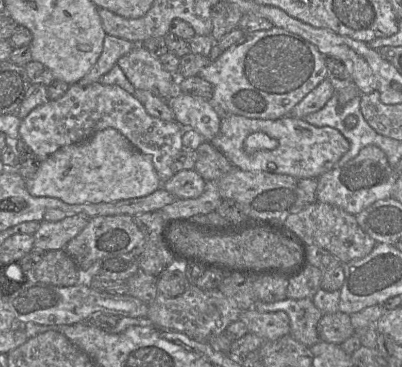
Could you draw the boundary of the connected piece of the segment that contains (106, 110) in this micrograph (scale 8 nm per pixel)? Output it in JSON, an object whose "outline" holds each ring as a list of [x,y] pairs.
{"outline":[[[100,81],[87,86],[72,84],[62,97],[34,108],[23,118],[19,134],[42,162],[58,149],[84,141],[107,128],[118,130],[136,149],[152,159],[161,184],[175,174],[172,164],[183,149],[184,128],[175,120],[164,121],[149,115],[139,100],[117,85]]]}

